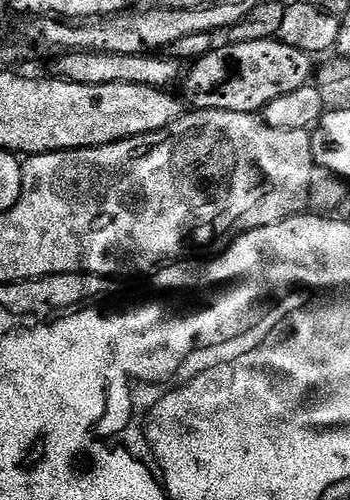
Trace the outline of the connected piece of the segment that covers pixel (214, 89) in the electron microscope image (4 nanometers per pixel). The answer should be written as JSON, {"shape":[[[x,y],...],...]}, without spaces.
{"shape":[[[277,38],[218,44],[196,59],[190,70],[188,67],[184,71],[183,98],[193,110],[257,114],[278,96],[287,96],[287,92],[295,92],[295,88],[310,85],[312,78],[309,77],[315,74],[313,62],[314,55],[291,48],[291,44],[283,44]]]}

